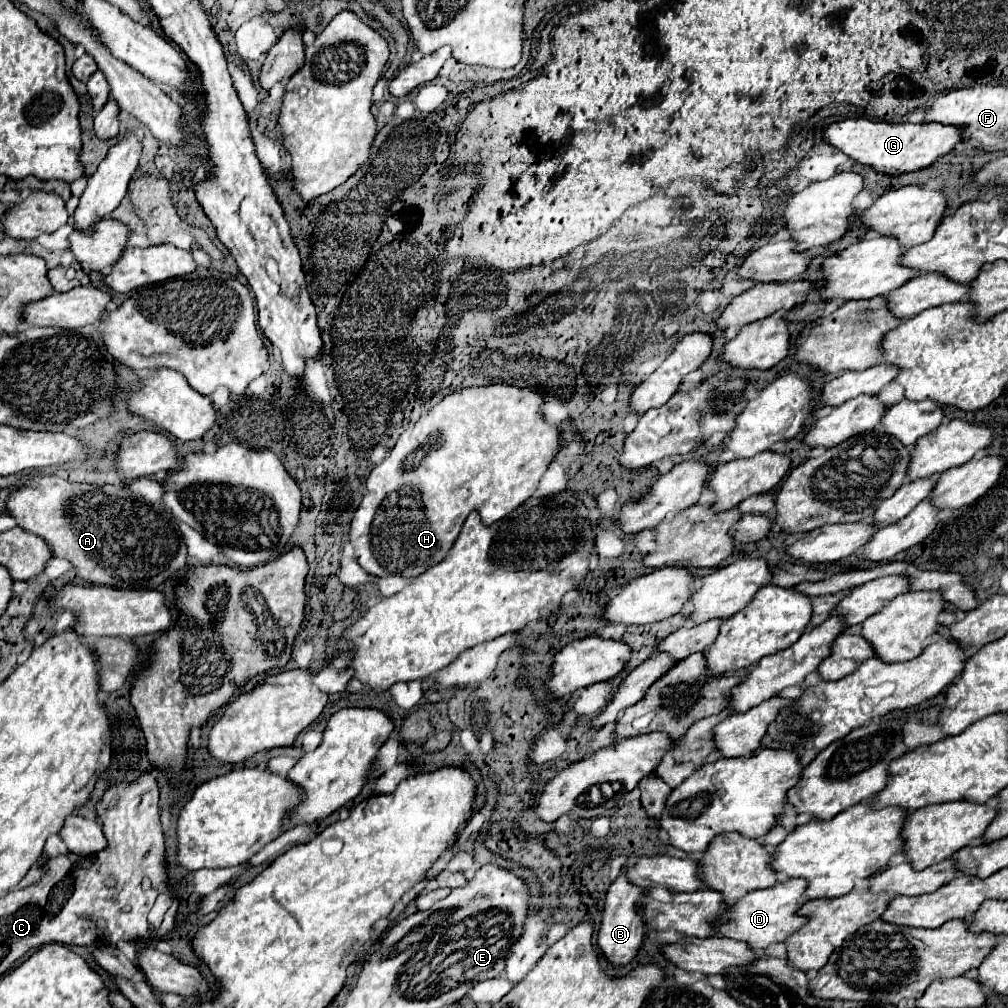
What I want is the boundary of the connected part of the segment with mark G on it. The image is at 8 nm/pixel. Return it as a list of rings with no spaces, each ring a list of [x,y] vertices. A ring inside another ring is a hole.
[[[846,119],[840,123],[826,125],[822,129],[824,141],[836,151],[848,155],[860,165],[868,165],[882,175],[902,175],[908,171],[924,169],[932,165],[938,157],[946,155],[960,143],[960,131],[952,125],[942,123],[916,123],[916,125],[890,125],[872,119]]]

